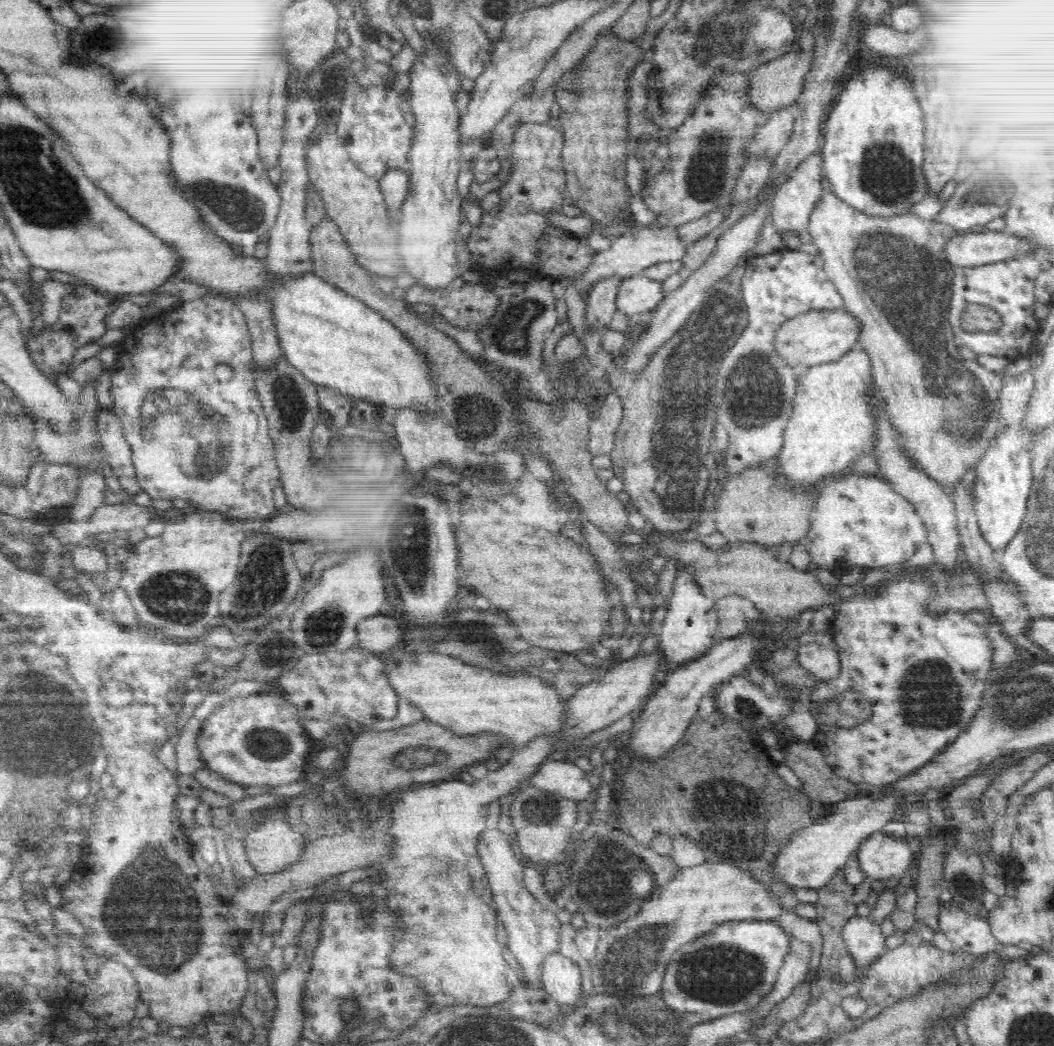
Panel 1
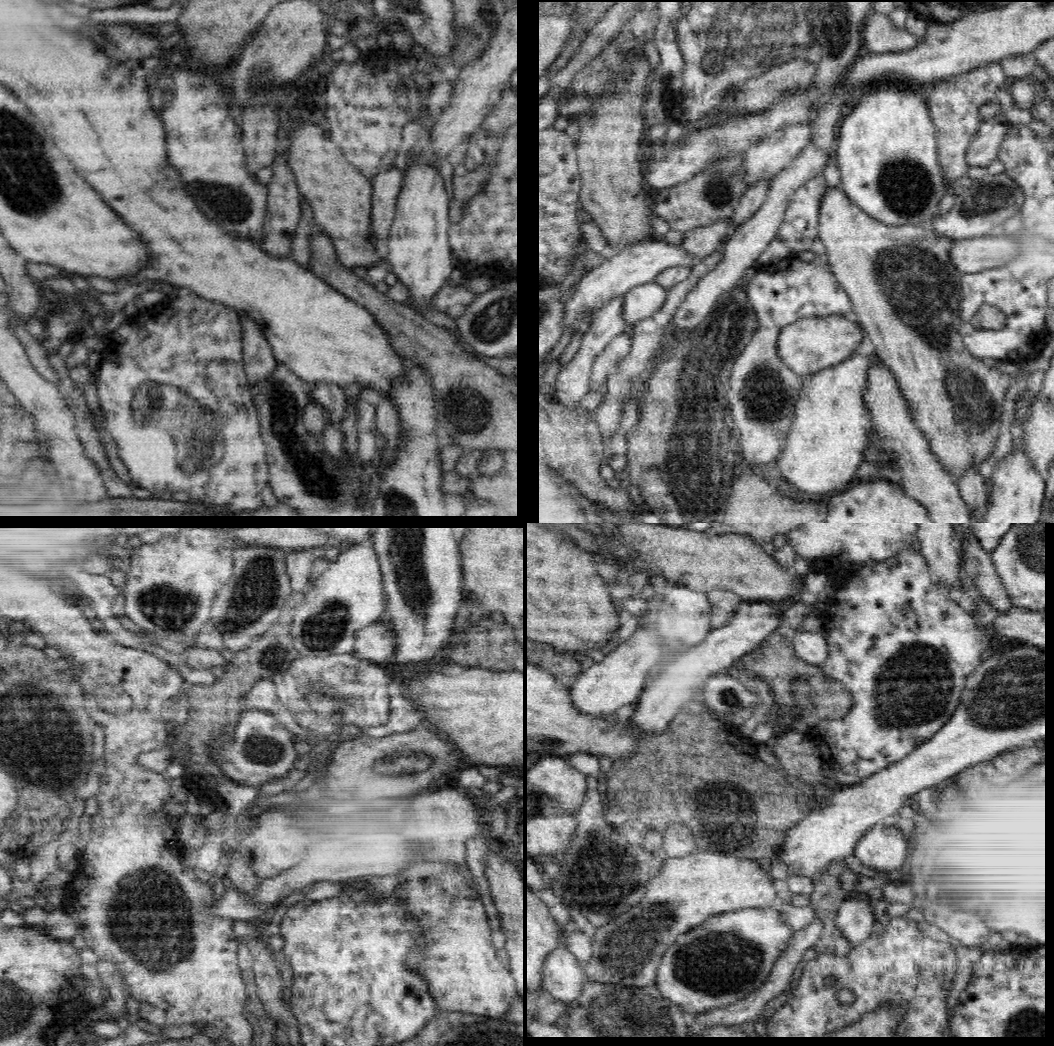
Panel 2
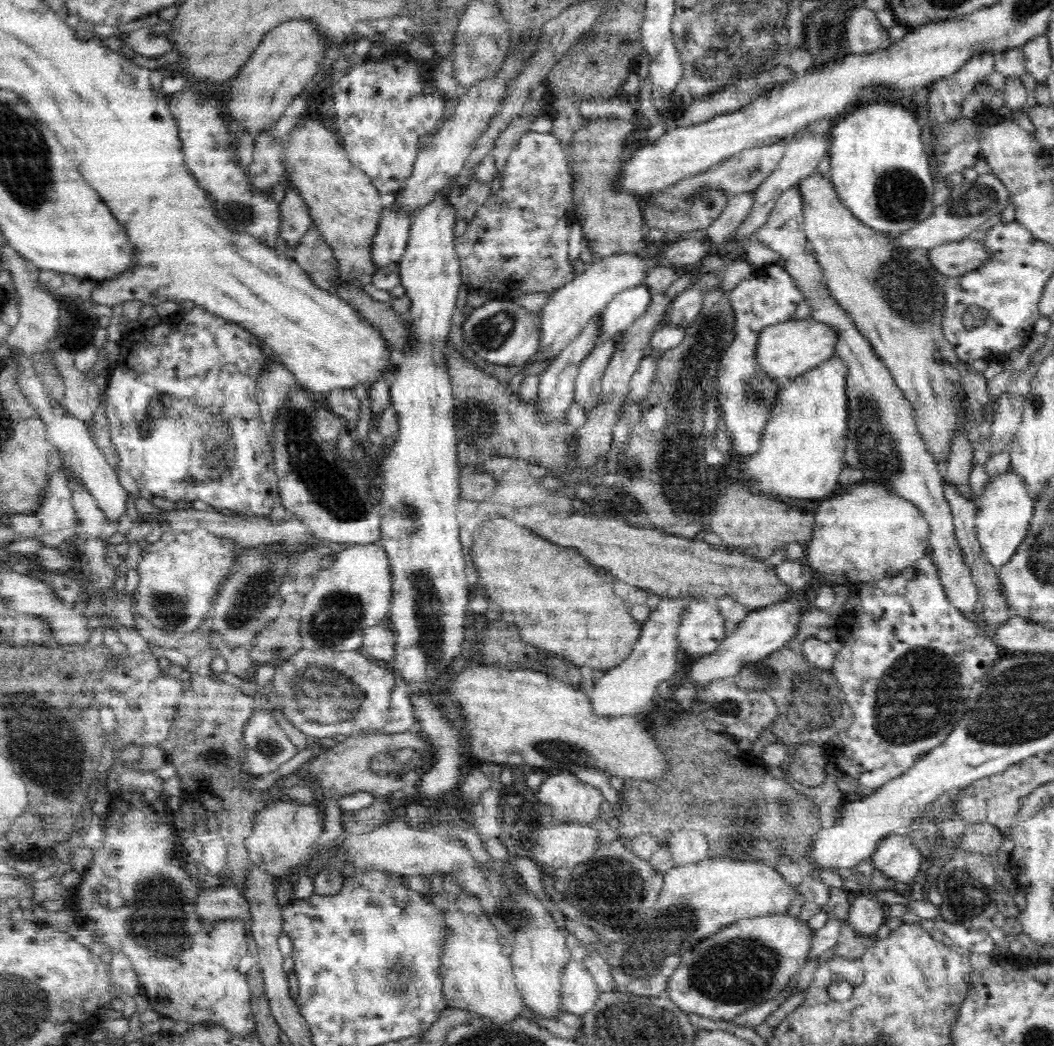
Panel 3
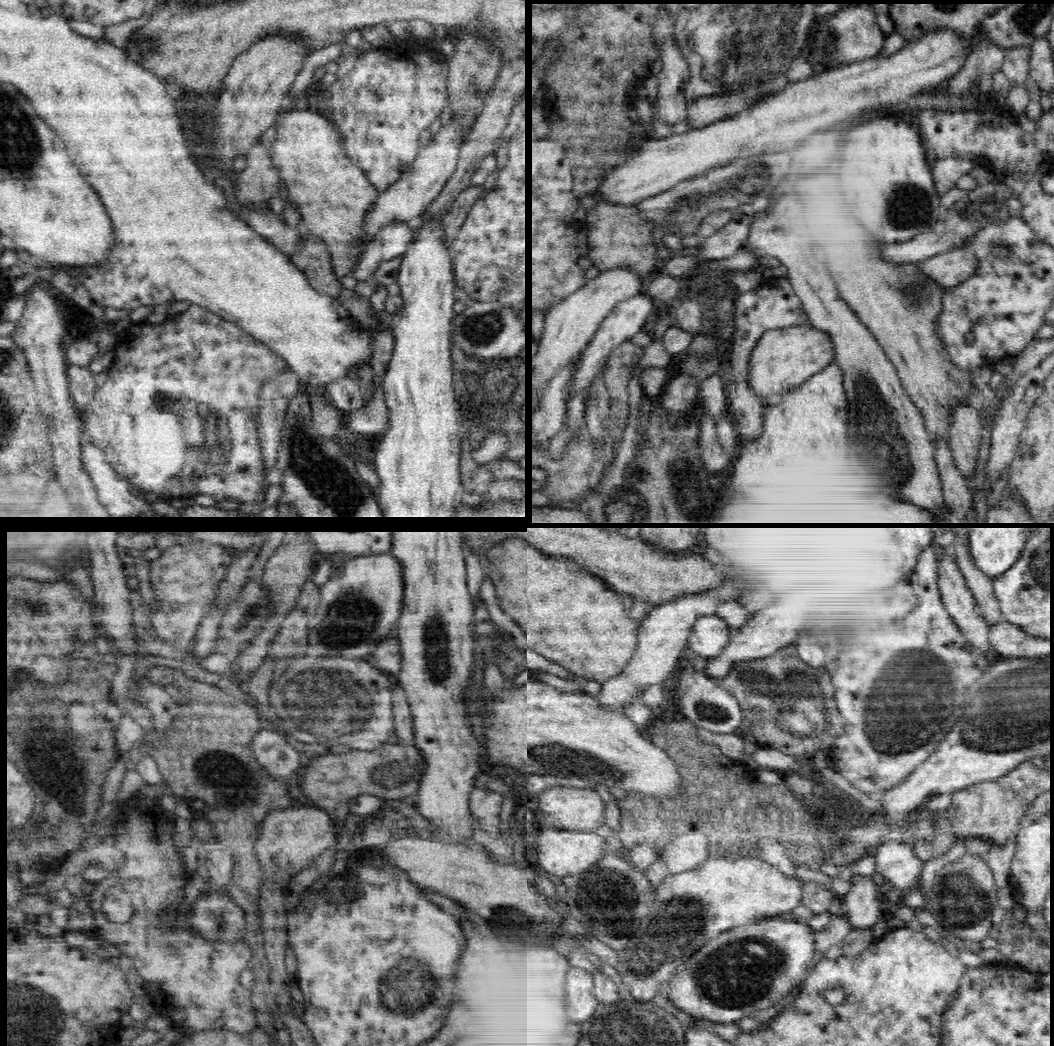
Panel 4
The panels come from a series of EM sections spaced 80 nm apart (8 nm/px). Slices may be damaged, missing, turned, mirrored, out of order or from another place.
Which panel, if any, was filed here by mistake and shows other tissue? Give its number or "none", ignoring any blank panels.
none

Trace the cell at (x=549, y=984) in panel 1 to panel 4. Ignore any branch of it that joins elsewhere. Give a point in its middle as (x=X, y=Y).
(x=580, y=1002)

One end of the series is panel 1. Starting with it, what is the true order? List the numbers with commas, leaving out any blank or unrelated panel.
1, 2, 3, 4

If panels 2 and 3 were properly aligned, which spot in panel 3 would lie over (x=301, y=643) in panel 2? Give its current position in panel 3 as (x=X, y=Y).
(x=305, y=639)

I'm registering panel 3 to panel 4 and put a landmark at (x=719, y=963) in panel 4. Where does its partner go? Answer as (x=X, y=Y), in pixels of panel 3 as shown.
(x=724, y=958)

